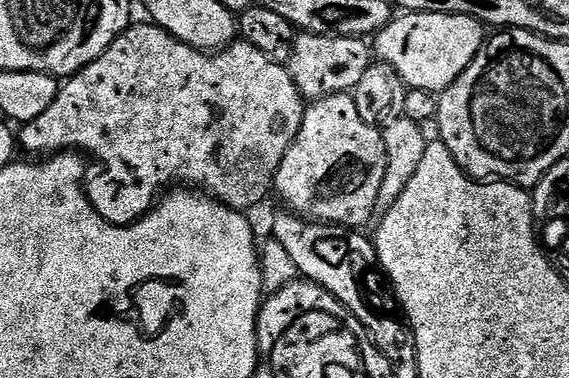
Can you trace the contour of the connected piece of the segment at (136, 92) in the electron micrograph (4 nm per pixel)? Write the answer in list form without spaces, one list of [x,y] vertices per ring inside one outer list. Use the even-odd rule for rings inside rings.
[[[133,22],[112,42],[110,49],[106,49],[106,53],[102,53],[102,57],[98,57],[93,63],[82,68],[78,74],[71,76],[61,86],[60,92],[54,97],[54,105],[50,105],[50,109],[46,109],[46,113],[42,113],[42,117],[34,117],[34,121],[25,123],[19,128],[19,146],[23,150],[25,147],[32,154],[29,156],[32,157],[51,157],[72,152],[83,153],[88,157],[93,155],[104,166],[104,171],[98,172],[93,179],[91,176],[87,180],[88,200],[92,202],[93,209],[101,217],[108,223],[119,227],[128,227],[131,223],[138,222],[143,215],[148,214],[156,206],[161,196],[173,185],[187,185],[192,189],[203,189],[212,198],[226,204],[227,207],[232,207],[235,211],[251,212],[251,207],[258,206],[267,197],[268,191],[270,195],[273,190],[276,174],[282,165],[282,157],[290,149],[294,137],[298,137],[298,129],[304,120],[306,100],[294,85],[287,66],[274,62],[270,57],[266,57],[266,53],[258,53],[258,49],[254,49],[254,45],[243,41],[233,42],[224,50],[215,53],[199,51],[178,41],[170,33],[157,27],[155,23],[143,22]]]

